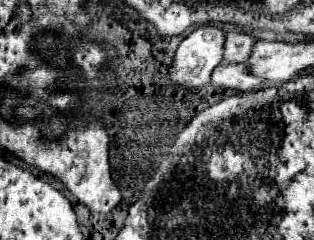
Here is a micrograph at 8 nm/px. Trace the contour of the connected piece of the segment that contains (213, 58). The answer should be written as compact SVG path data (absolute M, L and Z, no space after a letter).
M205 25L189 33L175 51L167 79L187 89L199 89L209 83L209 73L221 63L225 33Z

